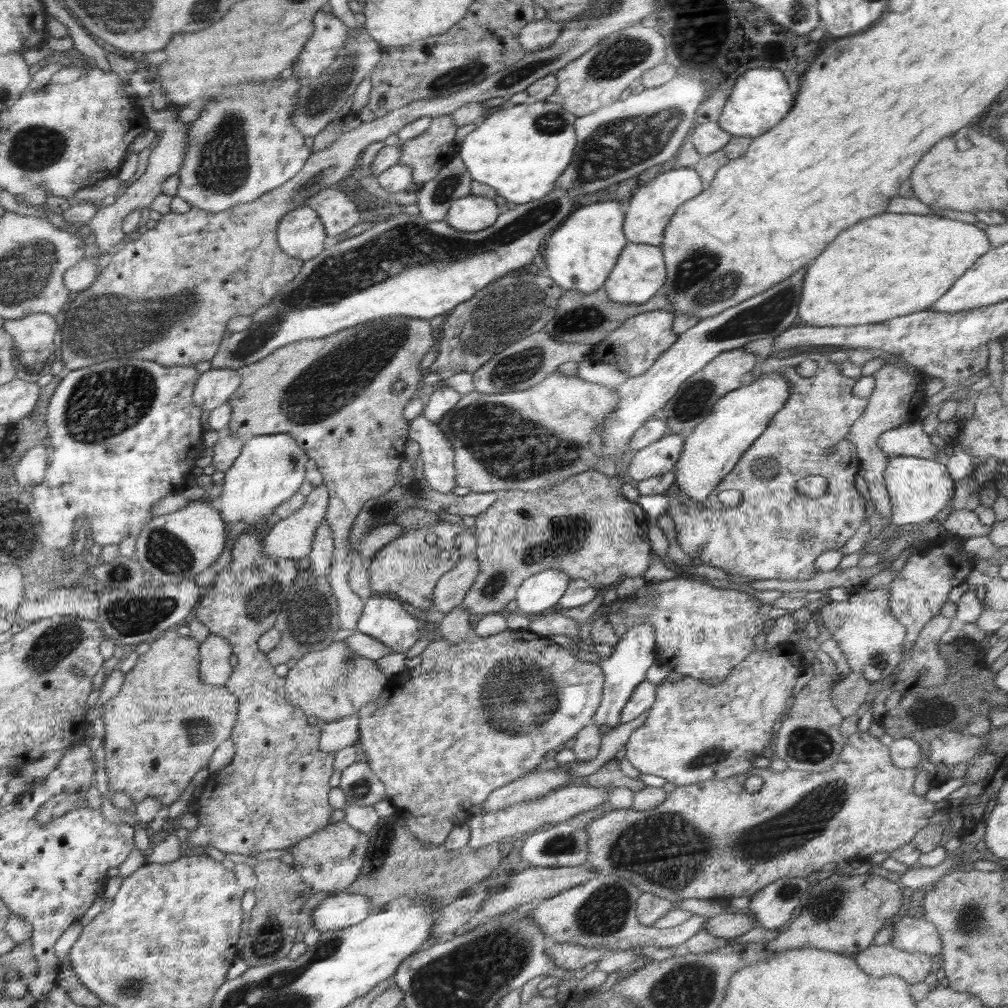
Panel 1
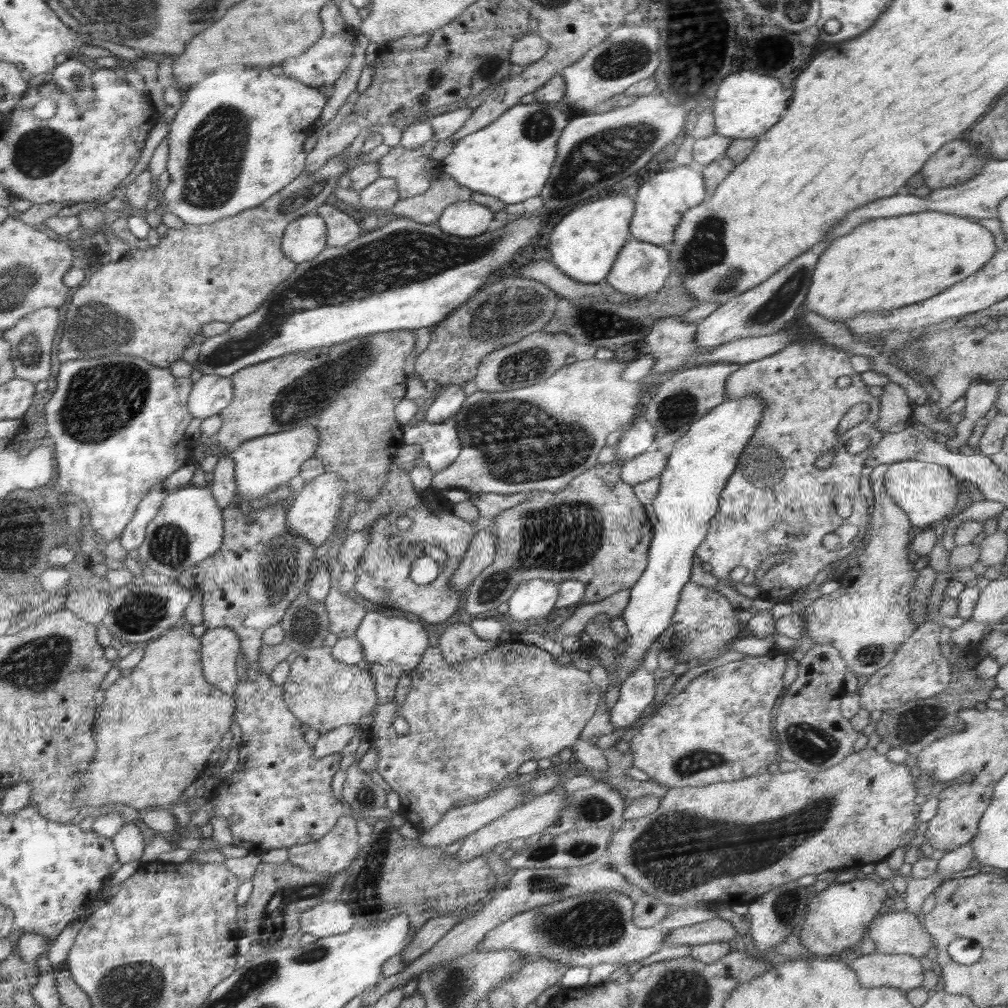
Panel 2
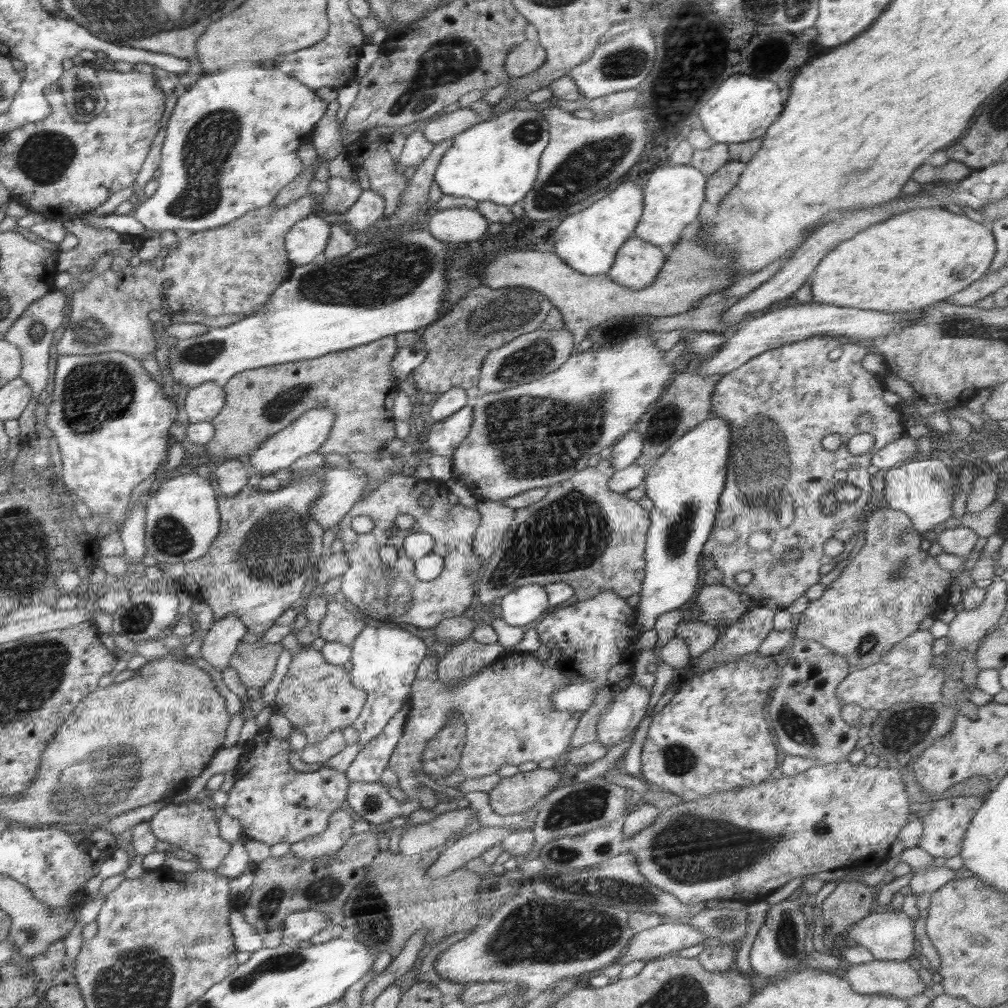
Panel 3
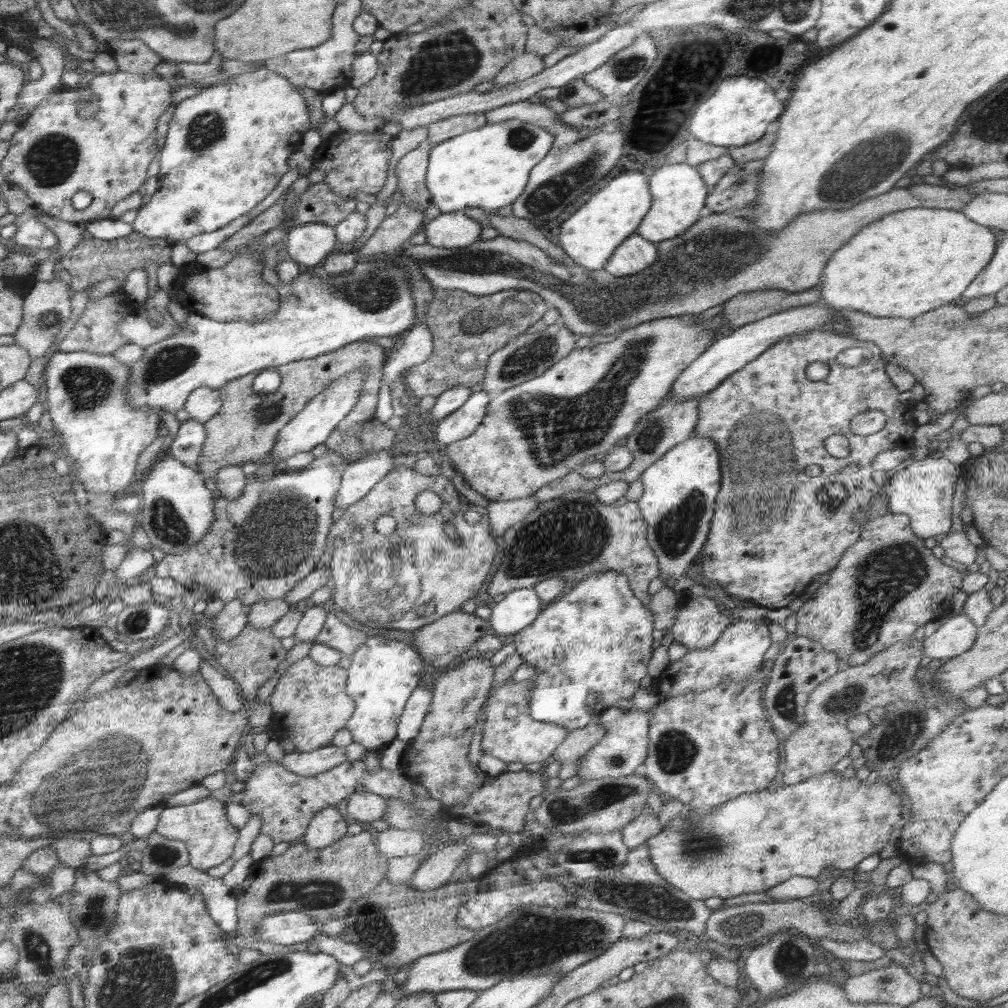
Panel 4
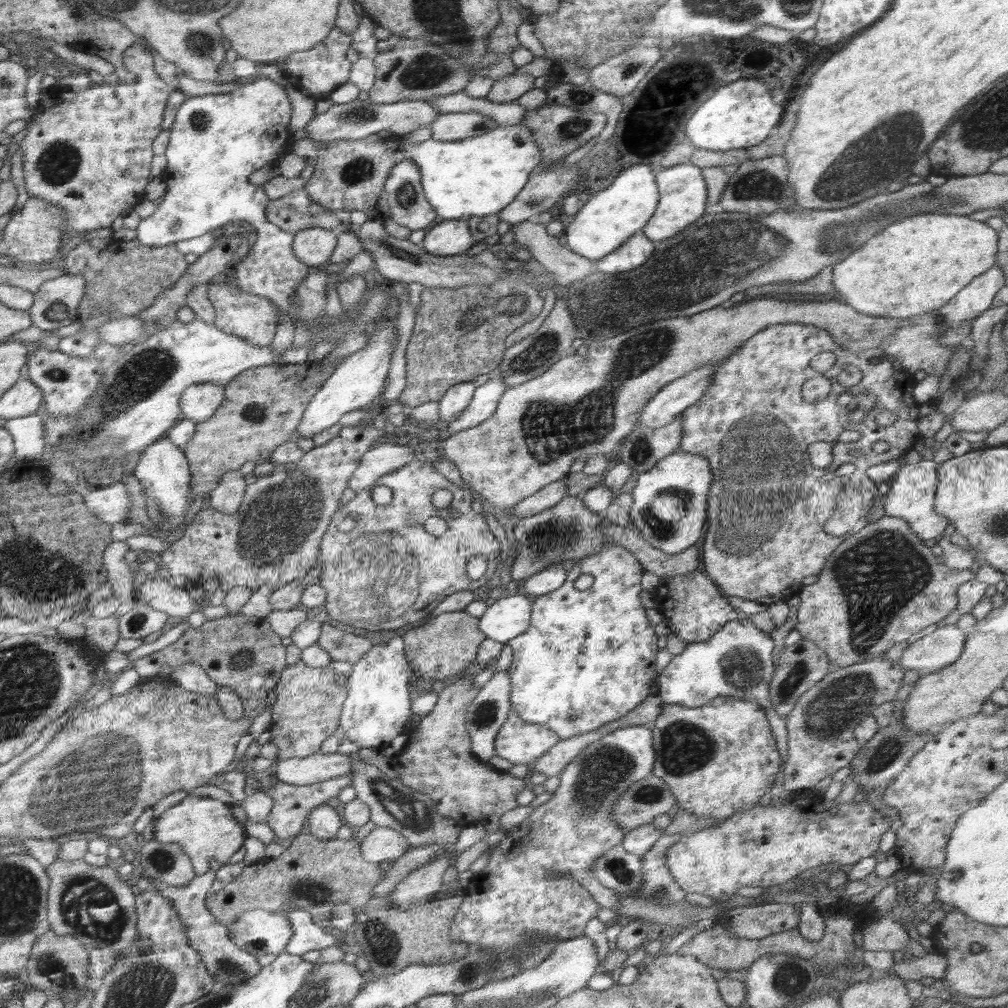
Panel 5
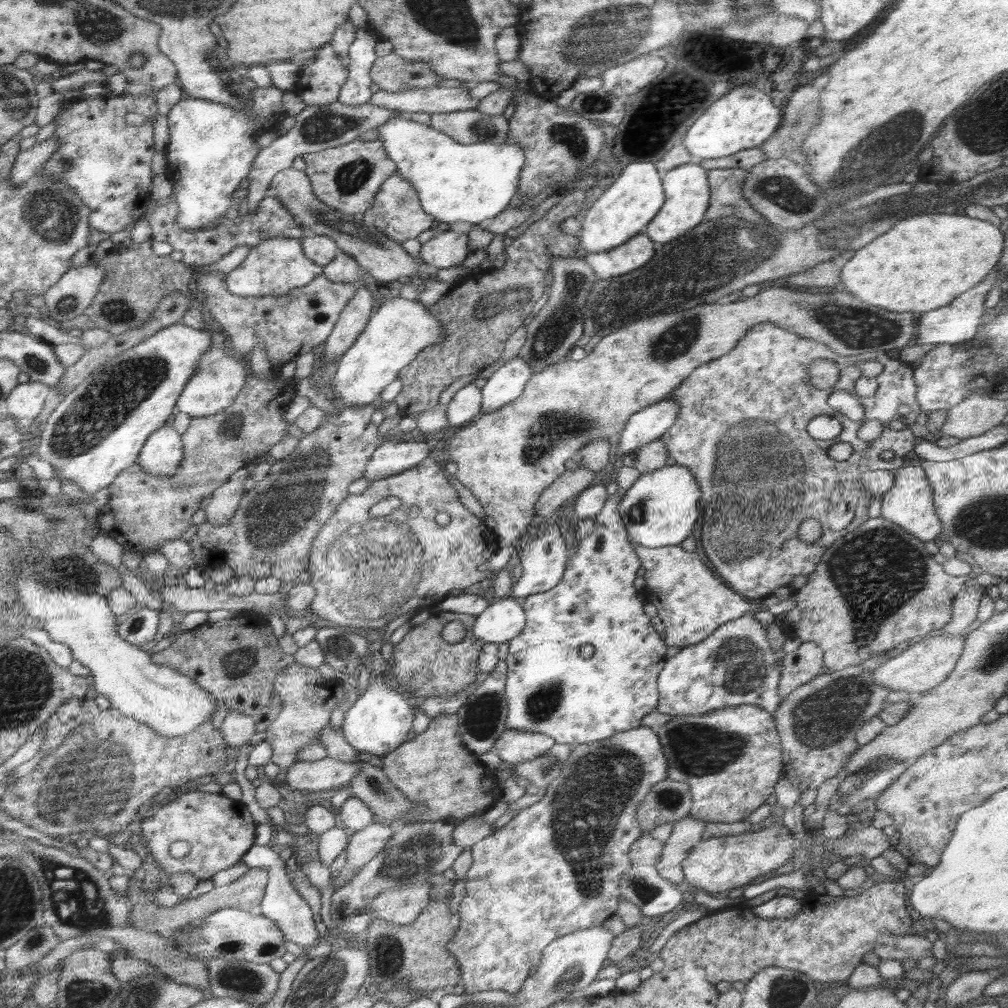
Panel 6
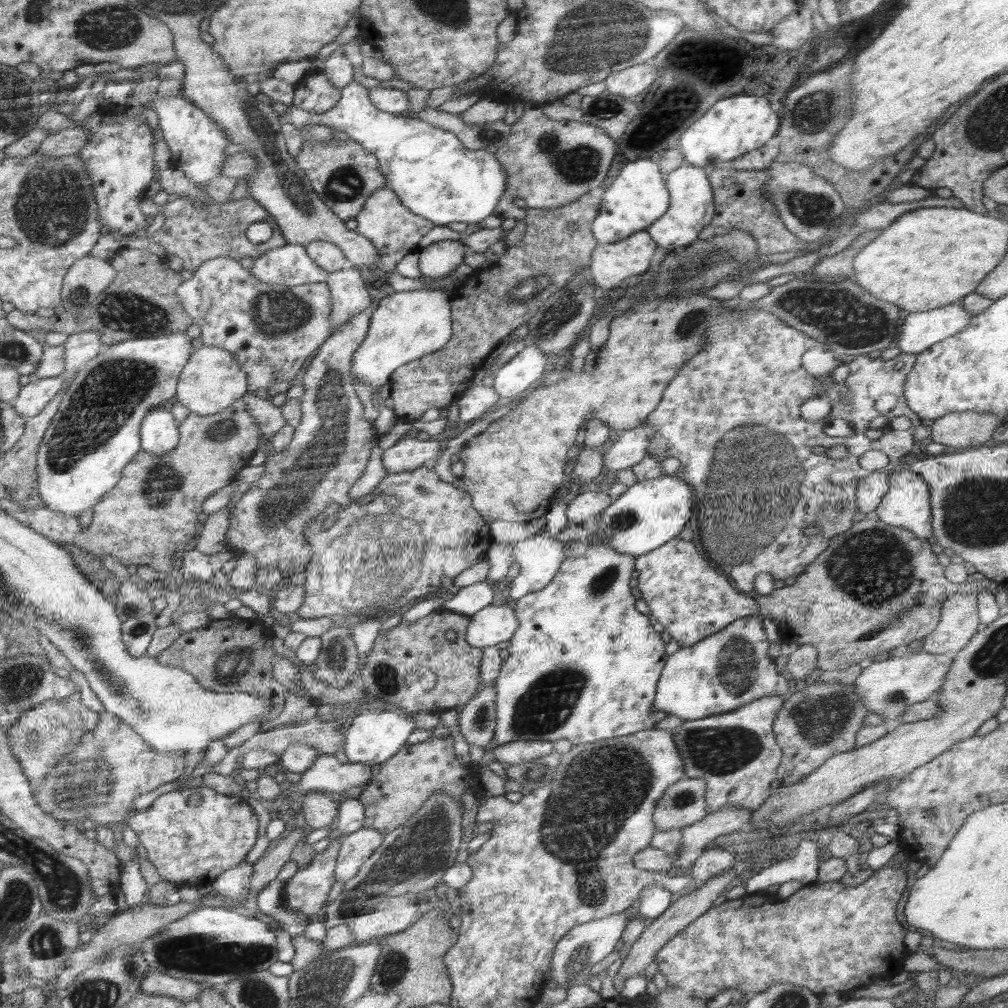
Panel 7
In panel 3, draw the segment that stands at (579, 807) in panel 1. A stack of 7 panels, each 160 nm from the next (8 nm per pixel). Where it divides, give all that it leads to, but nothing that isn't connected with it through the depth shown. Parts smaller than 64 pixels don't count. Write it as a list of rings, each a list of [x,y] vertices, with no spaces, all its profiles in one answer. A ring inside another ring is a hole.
[[[483,826],[480,830],[459,838],[448,848],[440,849],[435,861],[424,873],[427,880],[436,878],[441,880],[444,876],[450,875],[460,867],[464,867],[467,861],[479,857],[490,847],[499,845],[499,842],[506,836],[517,831],[520,830],[502,826]]]

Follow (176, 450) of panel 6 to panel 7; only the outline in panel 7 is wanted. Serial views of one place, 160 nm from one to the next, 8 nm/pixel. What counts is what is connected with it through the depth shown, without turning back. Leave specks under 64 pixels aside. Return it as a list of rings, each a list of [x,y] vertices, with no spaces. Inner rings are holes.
[[[156,407],[142,422],[141,448],[156,456],[164,456],[179,443],[180,427],[166,408]]]

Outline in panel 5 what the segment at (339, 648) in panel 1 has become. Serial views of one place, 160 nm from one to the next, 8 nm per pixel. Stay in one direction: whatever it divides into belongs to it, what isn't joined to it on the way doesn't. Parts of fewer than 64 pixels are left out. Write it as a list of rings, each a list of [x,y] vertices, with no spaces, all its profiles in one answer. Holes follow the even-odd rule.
[[[301,661],[287,666],[274,689],[276,702],[271,711],[270,742],[278,747],[278,759],[306,757],[320,751],[325,740],[340,726],[349,695],[349,674],[336,674],[330,667],[310,668]]]

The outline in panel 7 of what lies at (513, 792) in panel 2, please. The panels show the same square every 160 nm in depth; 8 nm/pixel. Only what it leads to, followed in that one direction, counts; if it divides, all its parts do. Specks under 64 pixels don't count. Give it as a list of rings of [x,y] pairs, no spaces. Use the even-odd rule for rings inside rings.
[[[363,827],[342,838],[342,848],[337,860],[337,879],[344,883],[358,874],[361,864],[381,846],[384,833],[378,829]]]

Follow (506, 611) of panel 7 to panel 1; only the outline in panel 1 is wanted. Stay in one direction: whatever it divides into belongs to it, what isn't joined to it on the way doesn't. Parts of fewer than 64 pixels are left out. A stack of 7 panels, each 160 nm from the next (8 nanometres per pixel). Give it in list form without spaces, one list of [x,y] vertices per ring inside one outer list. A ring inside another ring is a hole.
[[[553,568],[530,576],[518,587],[515,596],[517,612],[533,617],[555,608],[570,581],[565,572]]]

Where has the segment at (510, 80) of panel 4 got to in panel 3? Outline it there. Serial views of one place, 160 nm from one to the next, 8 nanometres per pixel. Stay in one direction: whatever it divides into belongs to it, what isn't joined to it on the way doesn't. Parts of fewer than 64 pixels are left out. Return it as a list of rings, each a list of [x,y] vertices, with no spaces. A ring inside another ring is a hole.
[[[526,40],[508,53],[503,67],[509,78],[516,78],[534,72],[545,60],[545,48],[538,42]]]

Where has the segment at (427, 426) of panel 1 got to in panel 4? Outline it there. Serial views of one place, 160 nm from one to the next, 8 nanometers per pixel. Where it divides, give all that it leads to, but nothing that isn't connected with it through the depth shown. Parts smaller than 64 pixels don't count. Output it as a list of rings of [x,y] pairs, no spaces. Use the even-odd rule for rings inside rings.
[[[484,389],[471,393],[469,399],[452,415],[435,424],[435,436],[441,444],[448,446],[452,442],[466,438],[476,430],[486,415],[487,404],[492,395]]]

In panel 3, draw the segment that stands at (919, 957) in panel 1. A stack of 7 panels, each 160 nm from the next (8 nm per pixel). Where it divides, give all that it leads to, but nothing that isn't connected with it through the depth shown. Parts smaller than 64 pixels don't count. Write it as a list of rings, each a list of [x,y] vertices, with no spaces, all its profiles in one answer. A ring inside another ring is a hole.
[[[874,959],[858,965],[846,965],[842,975],[858,994],[891,995],[907,1000],[927,992],[918,969],[906,961]]]

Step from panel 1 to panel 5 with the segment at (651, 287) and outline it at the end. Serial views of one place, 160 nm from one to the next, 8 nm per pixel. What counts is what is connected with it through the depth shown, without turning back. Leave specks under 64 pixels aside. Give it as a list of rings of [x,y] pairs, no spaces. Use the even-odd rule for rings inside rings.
[[[642,232],[632,235],[622,243],[614,252],[595,262],[600,273],[622,272],[642,266],[654,252],[655,242],[652,242]]]

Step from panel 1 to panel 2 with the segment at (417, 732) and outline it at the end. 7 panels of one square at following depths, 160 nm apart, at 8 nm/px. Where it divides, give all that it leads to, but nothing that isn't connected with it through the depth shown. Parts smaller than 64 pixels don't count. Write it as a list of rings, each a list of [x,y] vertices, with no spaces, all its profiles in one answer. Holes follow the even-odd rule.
[[[517,636],[508,640],[496,640],[494,649],[474,657],[474,659],[462,661],[462,663],[448,663],[444,661],[440,648],[429,647],[425,651],[425,657],[416,668],[410,673],[410,691],[406,693],[406,700],[403,704],[389,702],[386,704],[378,703],[374,708],[375,714],[373,726],[364,738],[369,748],[374,748],[378,752],[378,774],[391,786],[392,790],[400,796],[401,807],[400,814],[408,822],[411,822],[419,830],[433,827],[451,808],[455,807],[455,802],[472,797],[476,800],[484,798],[493,788],[496,788],[503,781],[509,780],[509,774],[515,772],[527,761],[539,761],[542,759],[551,759],[566,748],[572,748],[579,734],[583,731],[586,723],[593,717],[597,709],[600,698],[601,688],[598,687],[590,678],[588,671],[579,669],[576,665],[561,666],[556,662],[556,658],[534,645],[520,642]],[[402,715],[409,724],[409,730],[405,735],[398,736],[392,729],[392,720],[396,716]]]

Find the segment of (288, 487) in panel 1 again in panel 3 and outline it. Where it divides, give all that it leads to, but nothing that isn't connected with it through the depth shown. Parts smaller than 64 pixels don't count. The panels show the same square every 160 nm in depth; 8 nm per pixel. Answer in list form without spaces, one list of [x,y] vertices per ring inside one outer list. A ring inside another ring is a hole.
[[[318,407],[313,411],[306,412],[296,422],[290,423],[288,427],[277,432],[276,435],[272,435],[254,452],[248,454],[251,464],[249,470],[253,472],[252,468],[254,468],[254,472],[265,477],[277,470],[282,470],[282,468],[290,468],[292,464],[297,462],[297,459],[320,450],[323,446],[322,442],[328,438],[328,432],[332,430],[332,424],[334,424],[334,412],[332,412],[332,409]]]

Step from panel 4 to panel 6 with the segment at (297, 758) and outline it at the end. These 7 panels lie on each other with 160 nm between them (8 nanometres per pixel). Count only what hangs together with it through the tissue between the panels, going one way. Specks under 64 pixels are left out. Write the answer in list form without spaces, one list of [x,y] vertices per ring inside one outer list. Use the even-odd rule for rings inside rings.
[[[330,756],[320,761],[298,761],[283,771],[286,783],[296,790],[309,790],[317,794],[330,794],[334,788],[342,788],[361,772],[356,763],[336,761]]]

